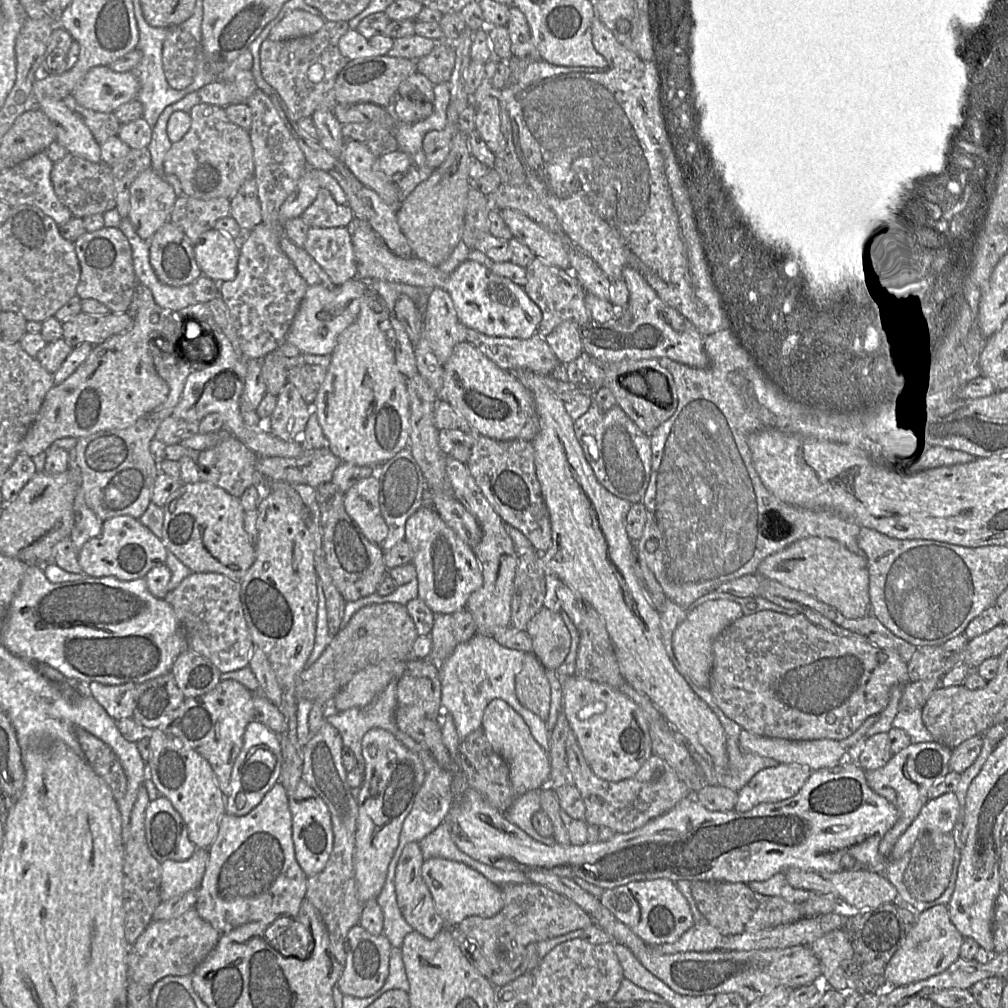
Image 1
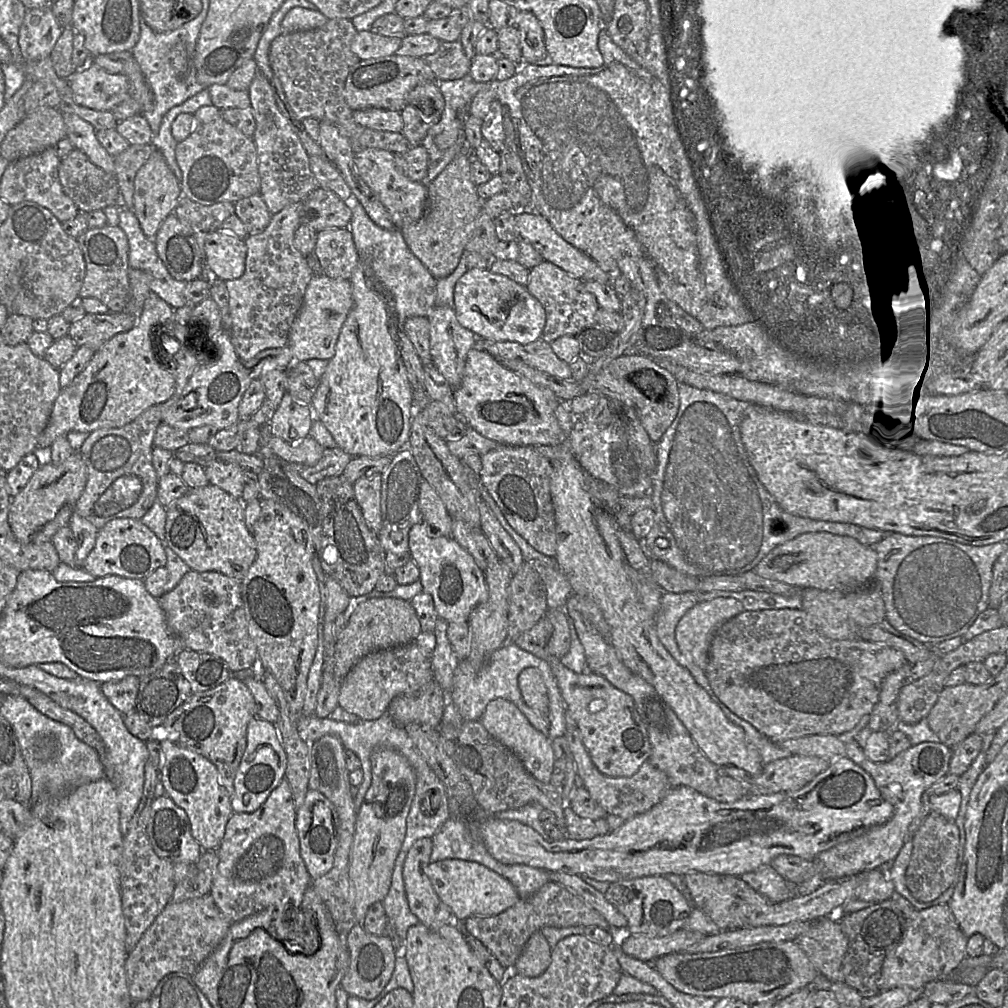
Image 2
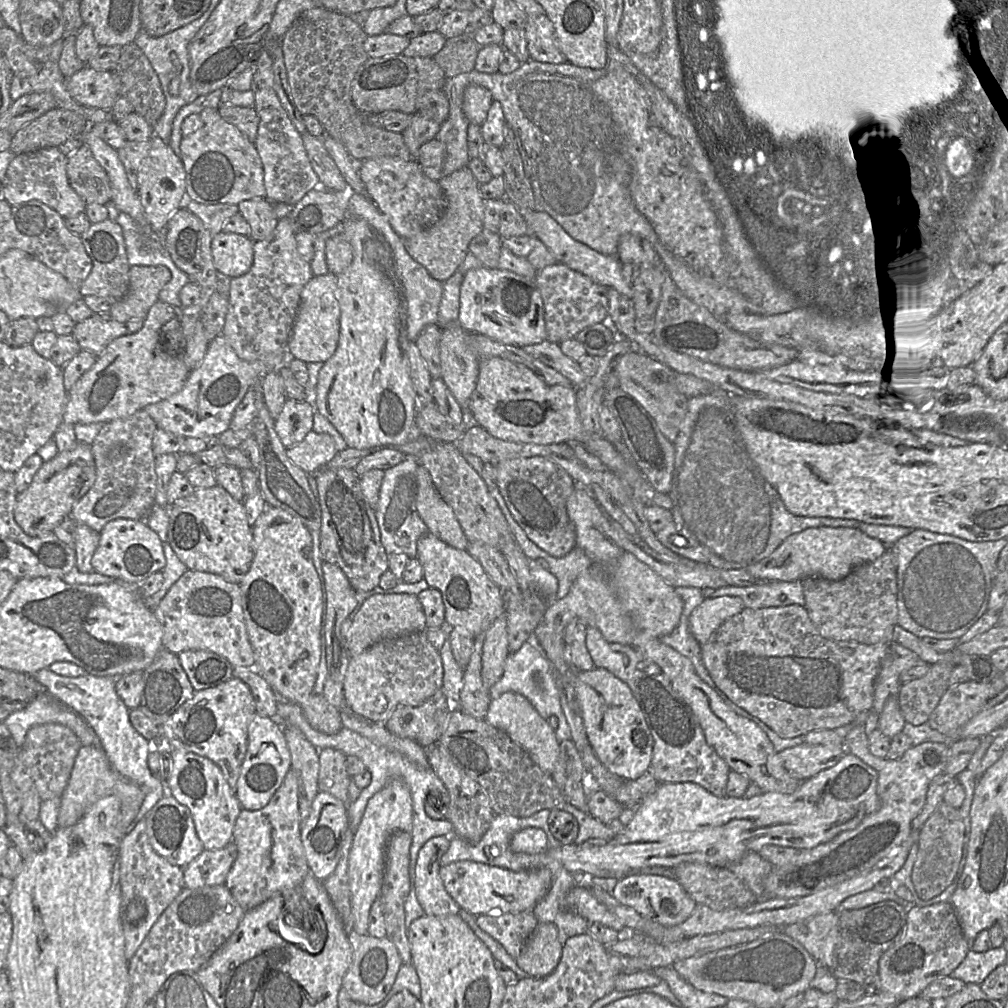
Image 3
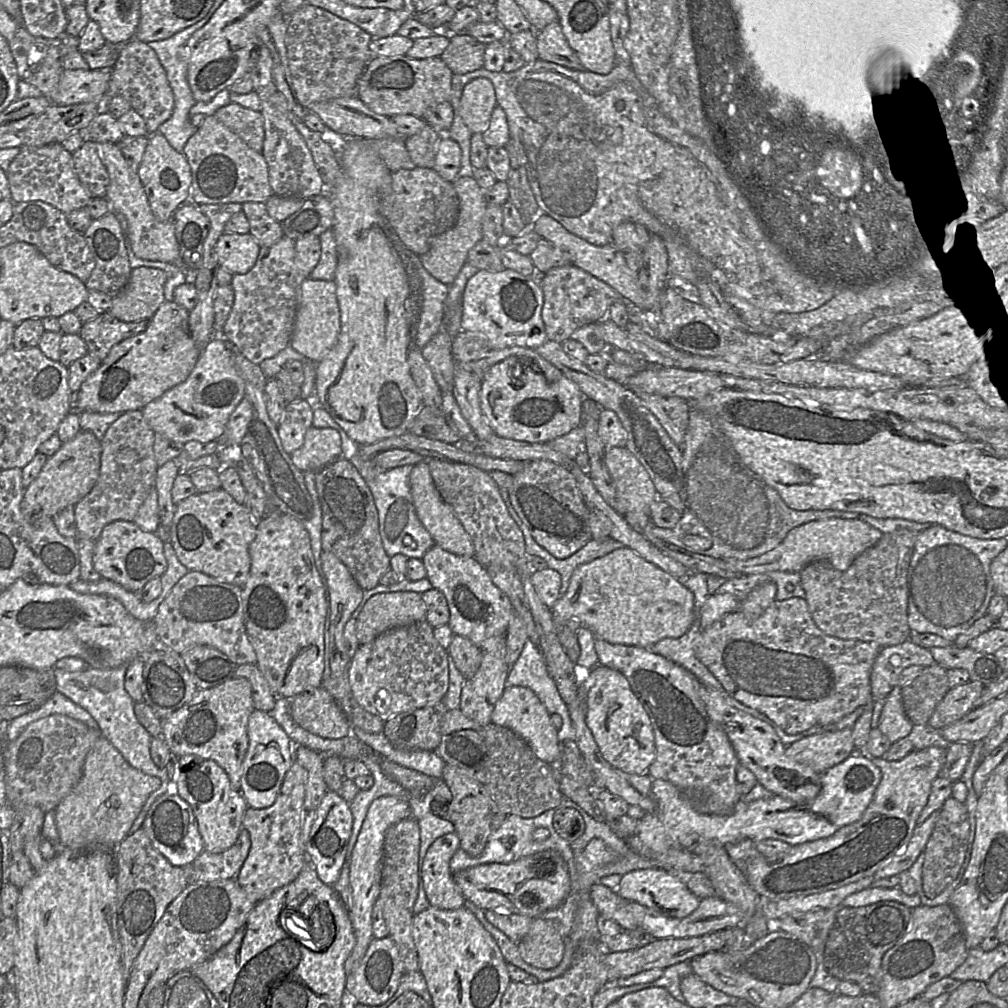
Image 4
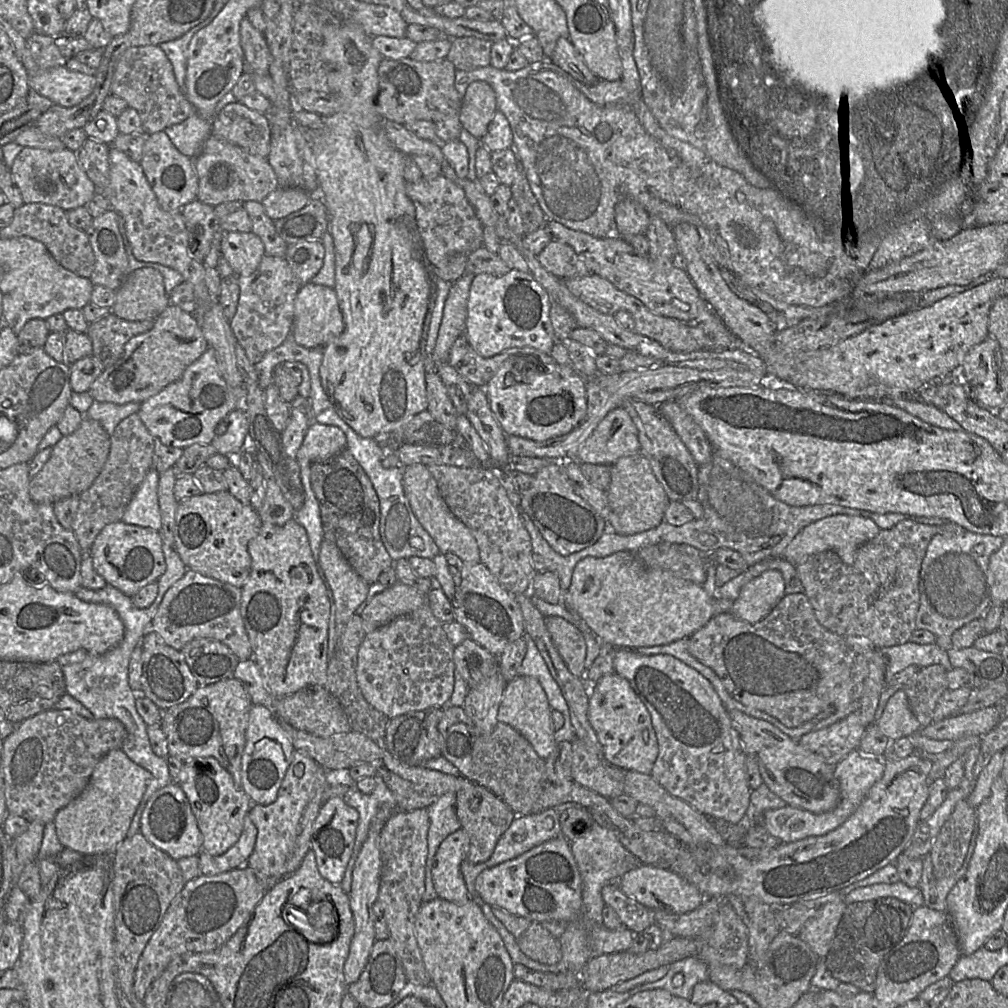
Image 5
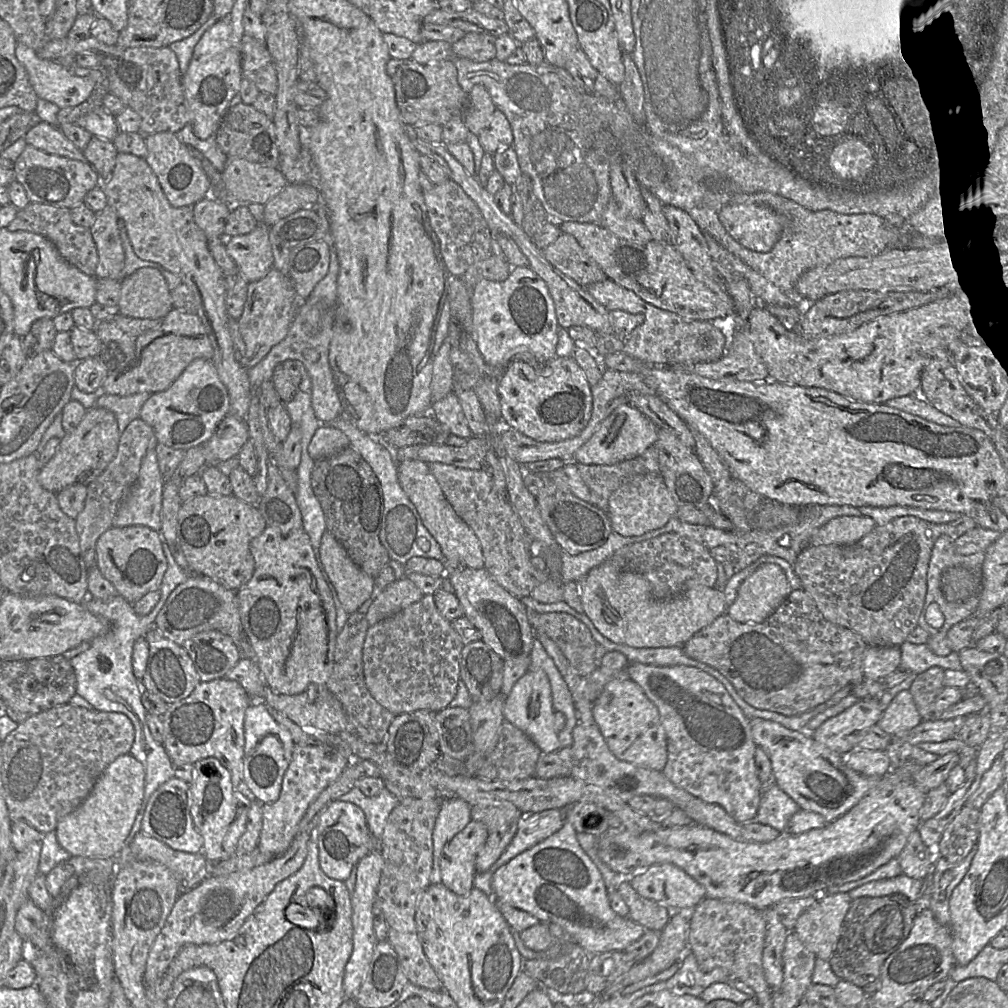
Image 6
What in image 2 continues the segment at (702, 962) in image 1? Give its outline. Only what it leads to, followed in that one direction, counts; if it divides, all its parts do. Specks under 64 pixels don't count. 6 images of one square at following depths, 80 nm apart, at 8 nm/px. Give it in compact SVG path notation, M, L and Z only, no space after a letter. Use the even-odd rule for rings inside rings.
M795 941L762 942L716 952L670 953L658 957L652 965L680 992L696 996L736 998L749 1006L778 1001L805 987L818 974Z

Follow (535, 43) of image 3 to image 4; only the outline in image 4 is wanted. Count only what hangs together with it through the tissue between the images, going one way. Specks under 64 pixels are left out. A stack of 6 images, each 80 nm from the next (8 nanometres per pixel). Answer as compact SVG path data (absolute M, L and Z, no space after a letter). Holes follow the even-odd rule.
M558 22L547 25L536 33L538 60L558 64L572 69L582 70L583 67L569 46Z

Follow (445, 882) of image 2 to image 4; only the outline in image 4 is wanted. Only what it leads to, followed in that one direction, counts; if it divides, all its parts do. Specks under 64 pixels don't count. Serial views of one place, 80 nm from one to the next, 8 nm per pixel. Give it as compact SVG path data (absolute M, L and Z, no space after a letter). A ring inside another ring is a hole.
M555 850L540 851L506 864L473 866L453 873L453 879L465 900L484 911L502 910L532 918L559 906L571 890L566 863Z

